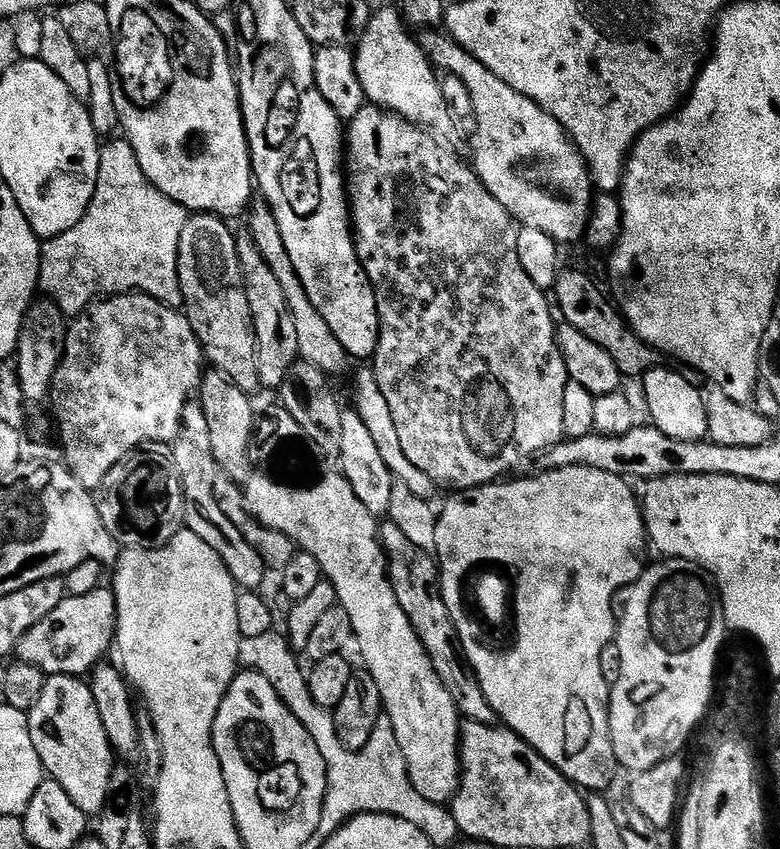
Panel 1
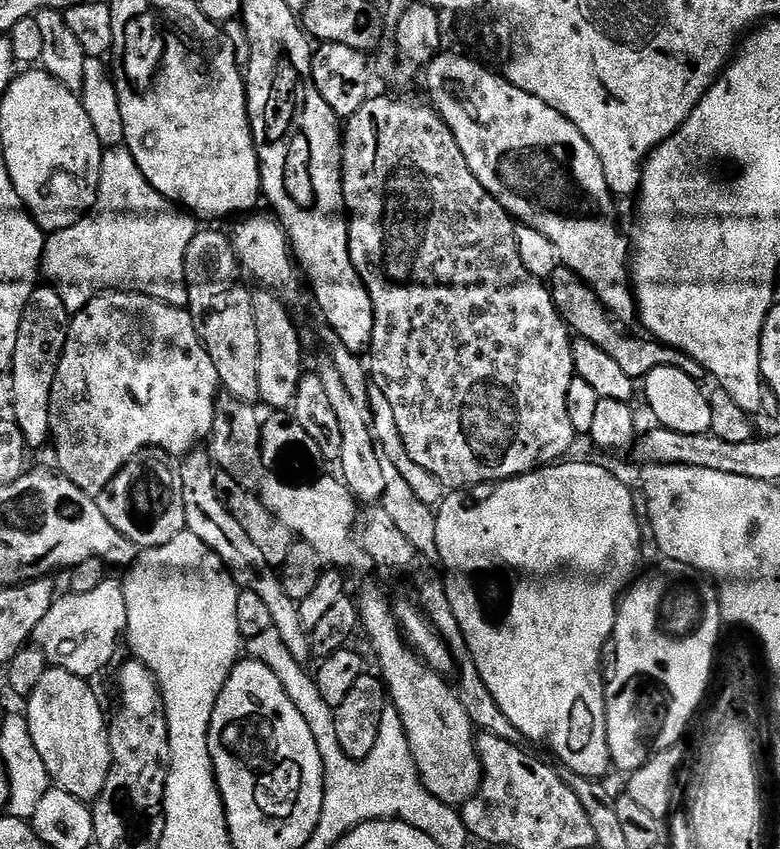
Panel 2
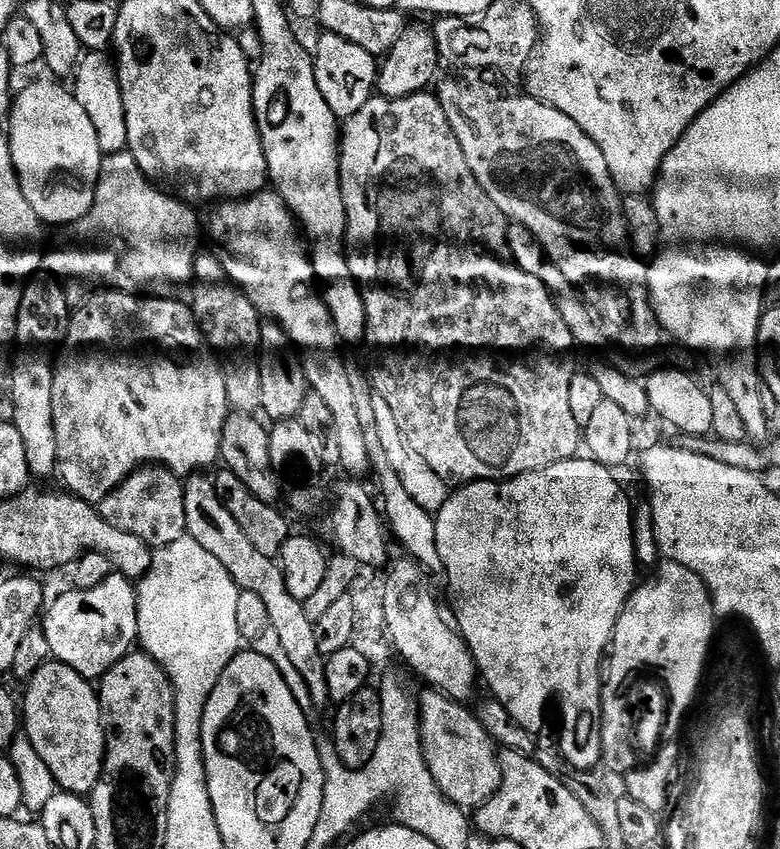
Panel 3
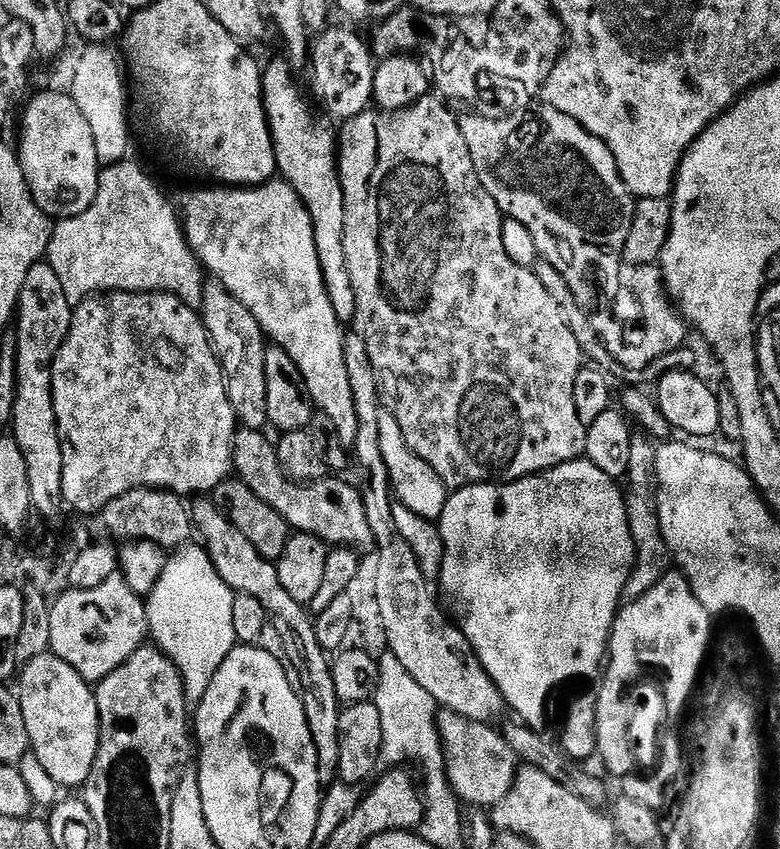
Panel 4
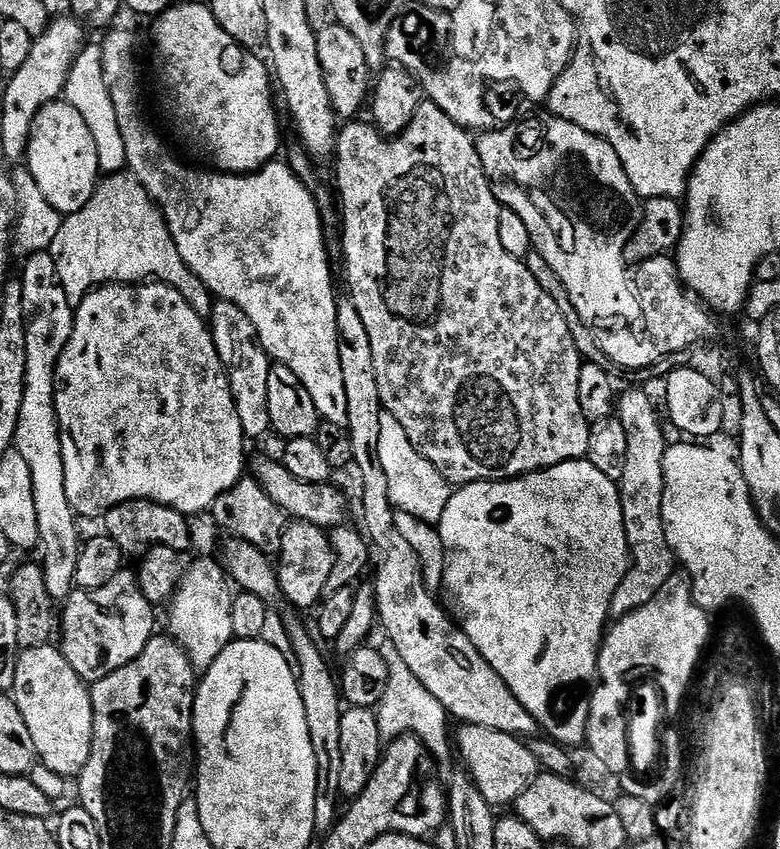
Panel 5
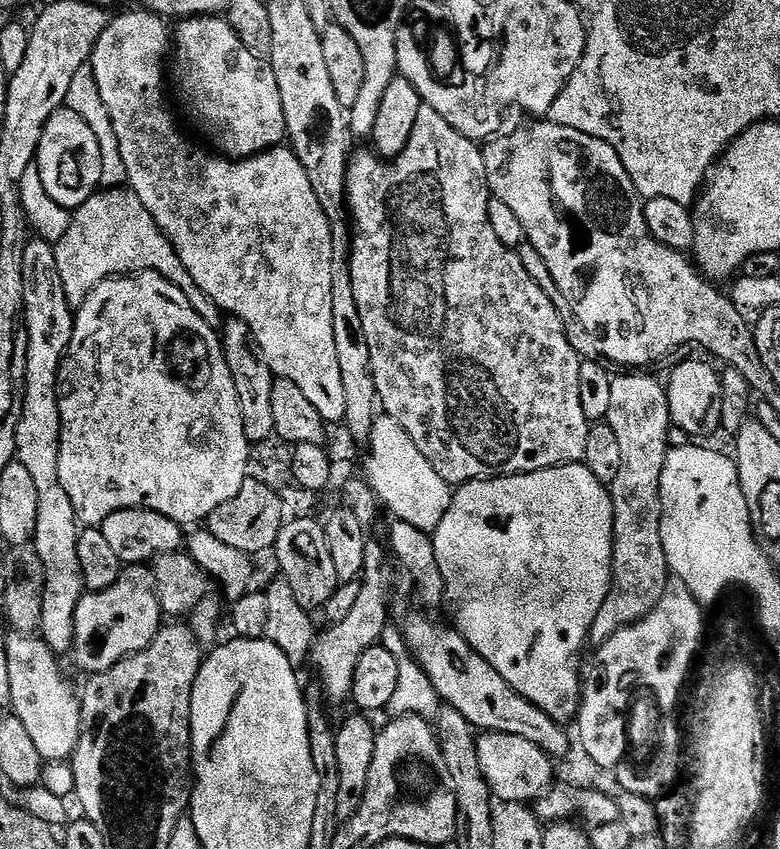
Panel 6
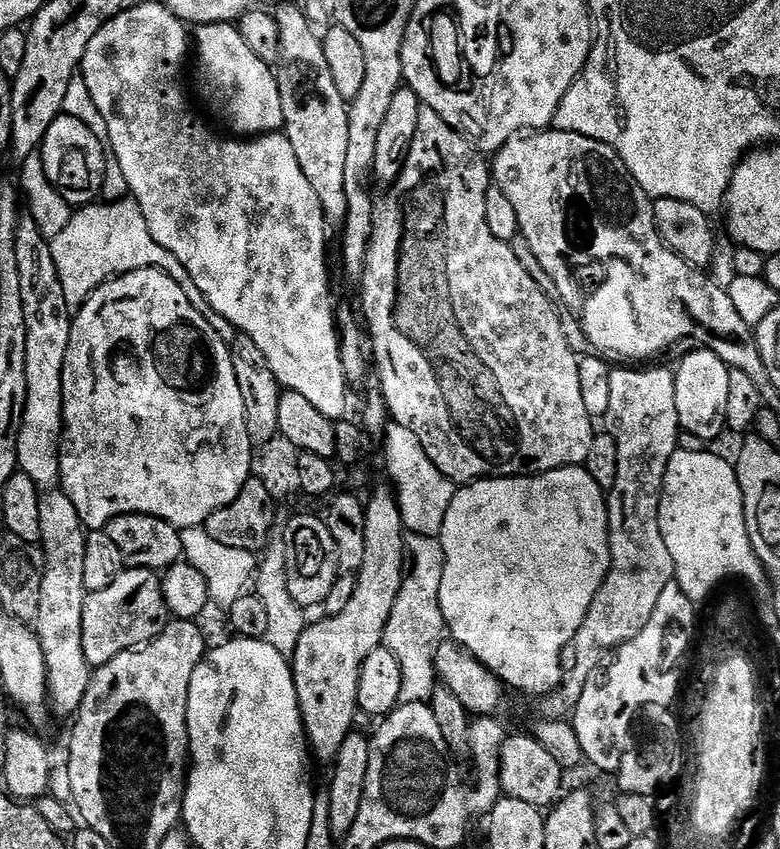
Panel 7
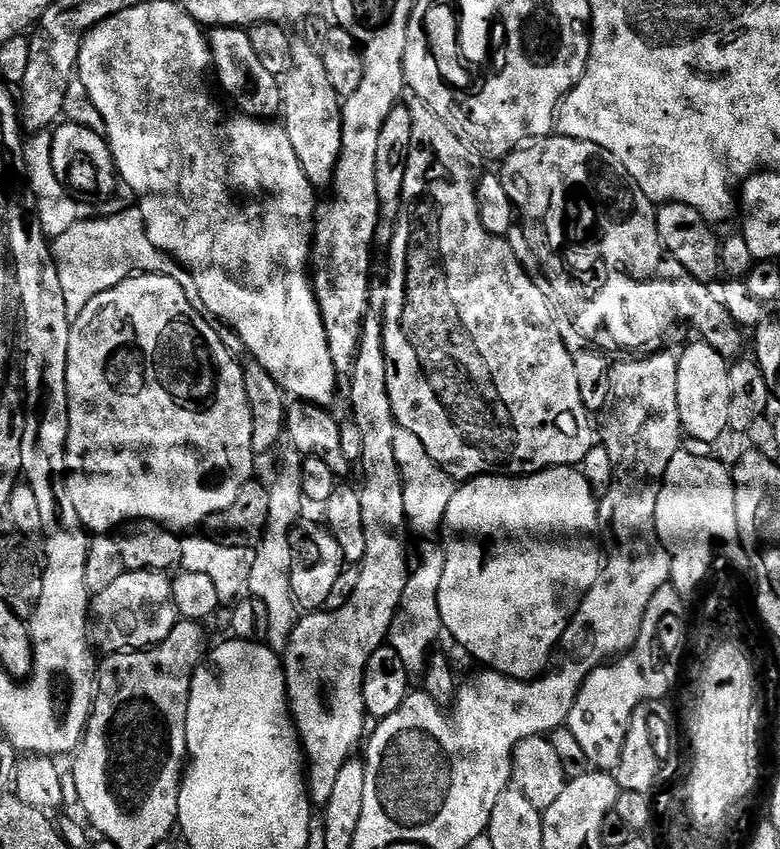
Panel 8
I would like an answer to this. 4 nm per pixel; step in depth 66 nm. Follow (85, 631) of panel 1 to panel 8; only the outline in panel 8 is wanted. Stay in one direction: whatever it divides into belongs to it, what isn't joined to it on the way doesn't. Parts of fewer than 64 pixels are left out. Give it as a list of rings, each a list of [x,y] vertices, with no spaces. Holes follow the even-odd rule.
[[[125,571],[90,604],[90,636],[101,653],[131,652],[161,644],[174,630],[178,613],[168,572]]]

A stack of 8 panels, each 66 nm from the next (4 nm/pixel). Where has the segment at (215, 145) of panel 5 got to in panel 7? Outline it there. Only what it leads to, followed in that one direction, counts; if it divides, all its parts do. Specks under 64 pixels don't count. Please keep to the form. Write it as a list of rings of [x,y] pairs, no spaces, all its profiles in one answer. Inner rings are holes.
[[[236,24],[199,25],[194,32],[194,56],[200,59],[200,84],[213,110],[228,120],[237,137],[267,136],[284,128],[277,73],[251,52]]]

